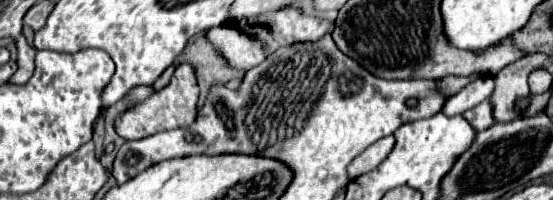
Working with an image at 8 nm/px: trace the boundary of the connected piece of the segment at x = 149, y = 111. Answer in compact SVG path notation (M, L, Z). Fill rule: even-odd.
M181 63L169 85L161 91L155 91L147 101L127 109L117 121L117 133L123 135L123 139L143 139L149 135L155 135L157 131L167 131L167 129L177 129L177 127L189 127L197 116L197 102L199 101L199 87L197 87L197 79L195 79L195 71L189 63ZM151 125L151 127L147 127Z

